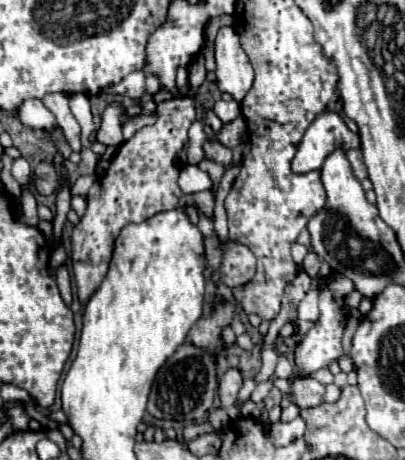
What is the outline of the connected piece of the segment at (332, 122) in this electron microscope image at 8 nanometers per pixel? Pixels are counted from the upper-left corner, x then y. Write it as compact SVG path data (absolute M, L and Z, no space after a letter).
M326 109L306 129L306 135L292 161L292 169L294 173L308 173L320 169L324 159L332 151L354 147L360 147L358 135L346 127L344 119L336 111Z

